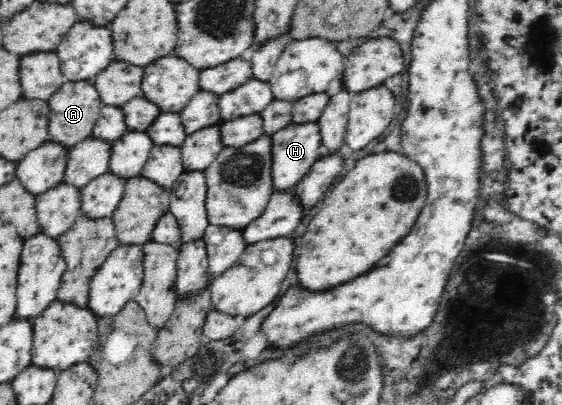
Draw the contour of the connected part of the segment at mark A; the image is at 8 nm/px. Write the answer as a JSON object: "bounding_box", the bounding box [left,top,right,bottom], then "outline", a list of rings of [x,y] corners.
{"bounding_box":[49,83,99,147],"outline":[[[65,83],[61,87],[61,91],[57,91],[57,95],[53,95],[53,99],[49,99],[49,139],[53,143],[59,143],[63,147],[73,147],[77,143],[85,141],[91,137],[93,125],[97,121],[99,115],[99,97],[93,85],[89,83]]]}

